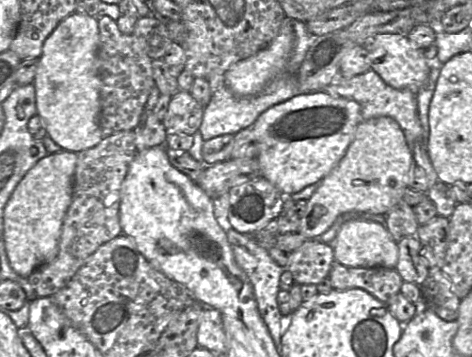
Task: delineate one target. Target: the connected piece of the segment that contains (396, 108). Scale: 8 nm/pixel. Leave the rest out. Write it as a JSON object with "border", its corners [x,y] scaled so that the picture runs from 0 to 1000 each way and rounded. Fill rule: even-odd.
{"border":[[[790,196],[744,218],[718,216],[684,255],[710,275],[722,272],[754,283],[763,294],[767,339],[805,325],[833,331],[850,356],[869,420],[879,395],[896,389],[881,266],[869,249],[837,249],[820,238]]]}

